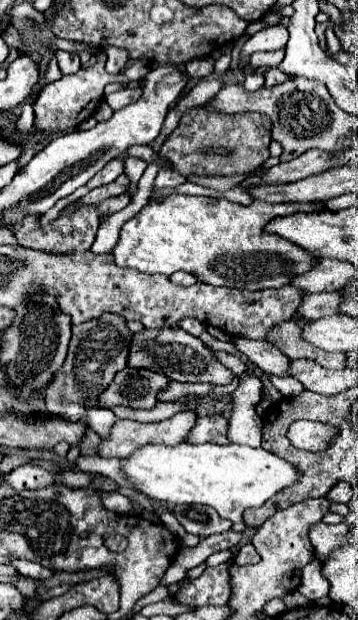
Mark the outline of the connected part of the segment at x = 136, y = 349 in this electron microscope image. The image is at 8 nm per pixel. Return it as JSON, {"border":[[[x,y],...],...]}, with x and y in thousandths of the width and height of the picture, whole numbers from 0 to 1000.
{"border":[[[399,529],[394,535],[377,535],[360,552],[360,574],[355,574],[355,590],[366,594],[411,594],[444,603],[461,603],[472,613],[489,616],[573,616],[573,619],[634,619],[645,616],[651,603],[628,597],[606,577],[584,568],[567,552],[517,532],[489,532],[489,529],[444,529],[444,532],[416,532]]]}

